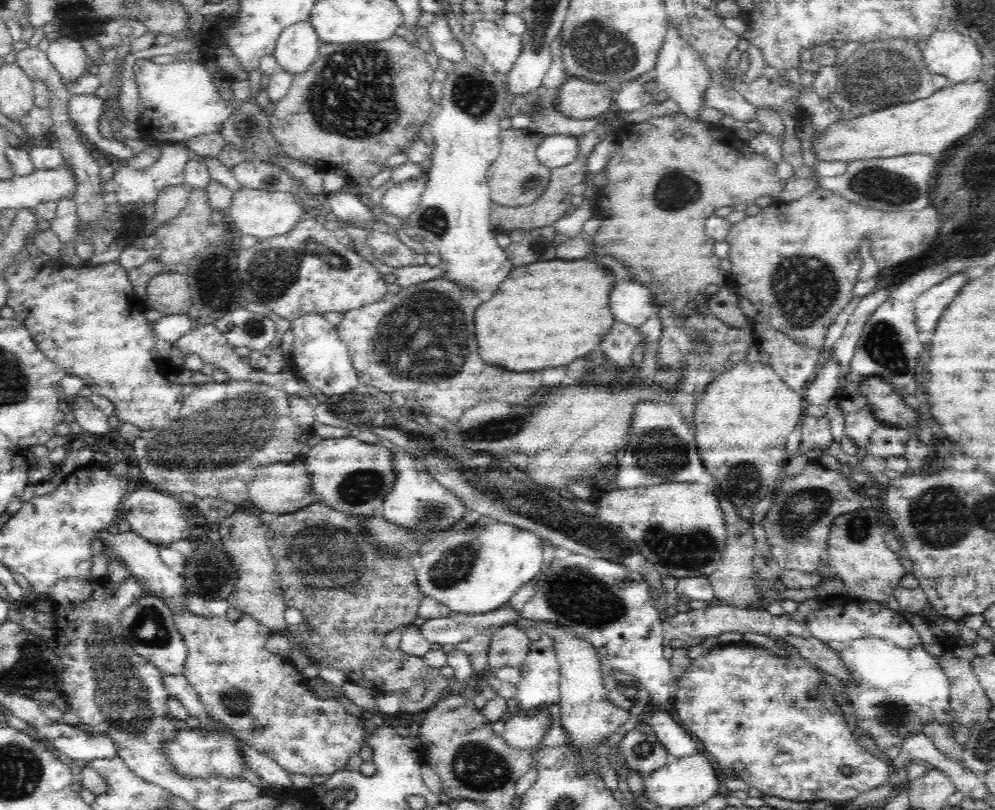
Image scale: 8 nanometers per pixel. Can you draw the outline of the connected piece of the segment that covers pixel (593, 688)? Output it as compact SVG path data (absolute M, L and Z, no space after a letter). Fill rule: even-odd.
M522 617L520 620L516 620L514 624L525 631L532 628L534 632L547 634L551 638L556 660L559 664L560 700L558 705L561 722L568 731L570 744L574 746L579 756L581 756L583 768L587 772L596 772L594 771L594 765L592 765L592 759L590 759L595 742L601 738L609 737L611 732L614 732L616 728L620 728L622 724L626 724L630 720L630 711L614 706L608 698L607 690L602 685L603 664L598 649L590 641L584 639L582 635L578 635L576 631L566 629L562 623ZM580 745L584 745L587 749L586 755L580 755Z

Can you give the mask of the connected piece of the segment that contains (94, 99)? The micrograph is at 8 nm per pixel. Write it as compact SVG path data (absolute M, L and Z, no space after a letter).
M94 93L72 96L68 101L67 115L74 128L88 136L90 143L112 152L112 144L102 144L102 135L98 131L98 120L103 114L102 99Z

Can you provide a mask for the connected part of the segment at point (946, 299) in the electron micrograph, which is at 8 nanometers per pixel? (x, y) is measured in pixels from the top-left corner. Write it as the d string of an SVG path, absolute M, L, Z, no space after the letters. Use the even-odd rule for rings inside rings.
M954 274L948 280L938 282L936 286L932 286L930 290L924 292L918 300L915 301L915 317L916 327L919 330L919 340L930 340L928 332L936 328L942 312L946 310L946 306L954 300L954 296L958 296L958 292L970 282L968 276L964 274Z

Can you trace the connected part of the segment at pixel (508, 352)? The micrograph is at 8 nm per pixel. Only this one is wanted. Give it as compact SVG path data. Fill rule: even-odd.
M593 257L582 260L556 258L516 268L504 280L494 300L484 302L476 312L474 324L482 358L488 364L500 364L514 372L530 372L564 366L590 354L590 350L594 350L611 332L610 328L615 322L609 305L617 282L615 274Z

